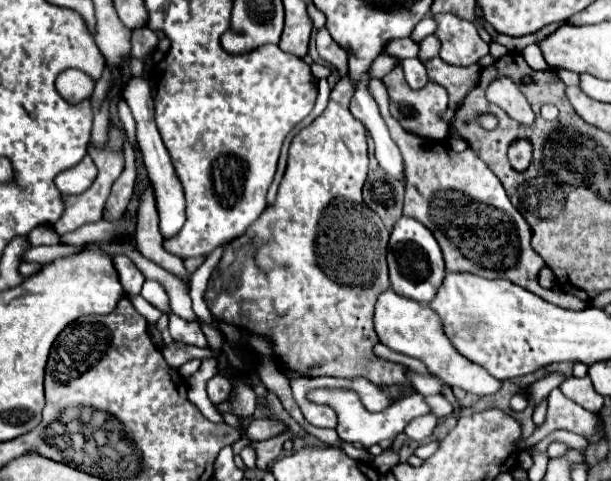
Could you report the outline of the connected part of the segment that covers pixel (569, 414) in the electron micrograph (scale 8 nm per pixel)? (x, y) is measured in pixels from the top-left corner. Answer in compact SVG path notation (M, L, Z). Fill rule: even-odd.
M553 389L547 397L547 419L543 423L543 427L535 429L535 433L525 439L527 447L539 443L545 435L549 435L555 429L567 429L579 435L591 435L595 431L595 415L587 409L583 409L581 405L577 405L575 401L563 397L563 393L559 389Z

